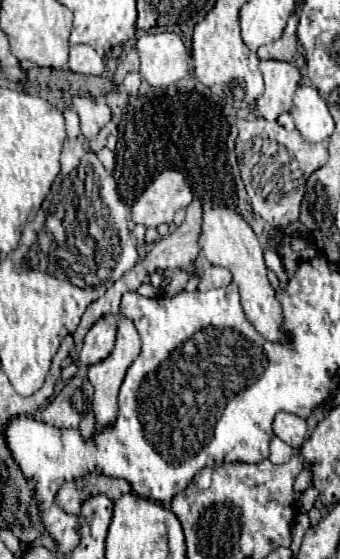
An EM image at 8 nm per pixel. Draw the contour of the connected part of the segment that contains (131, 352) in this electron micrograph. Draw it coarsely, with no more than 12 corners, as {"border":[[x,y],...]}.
{"border":[[129,318],[117,324],[113,352],[89,366],[95,430],[117,418],[117,394],[141,352]]}

